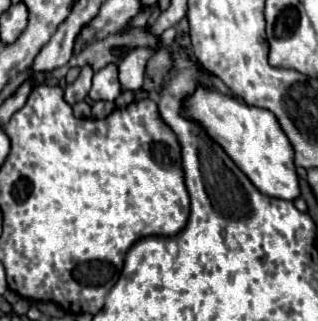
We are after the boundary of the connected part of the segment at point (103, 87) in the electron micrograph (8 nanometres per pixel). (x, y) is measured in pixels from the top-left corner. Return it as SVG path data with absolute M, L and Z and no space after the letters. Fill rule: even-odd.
M109 63L107 67L103 67L101 71L97 71L93 75L93 87L89 91L89 97L93 101L115 101L121 93L121 83L117 79L117 65Z

